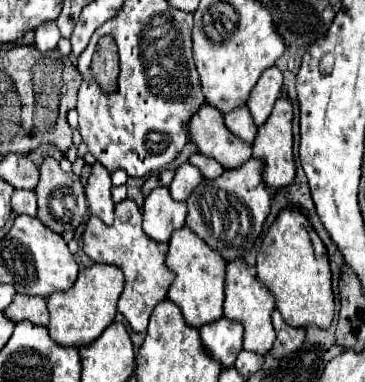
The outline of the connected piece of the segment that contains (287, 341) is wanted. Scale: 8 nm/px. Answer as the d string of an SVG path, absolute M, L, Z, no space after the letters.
M278 309L272 313L272 323L274 323L274 329L276 329L276 335L278 335L278 337L276 337L276 341L274 341L274 347L272 347L270 355L274 355L276 359L282 359L282 357L294 353L298 347L302 347L304 335L306 335L304 329L290 327L290 325L282 319L282 315L280 315Z

